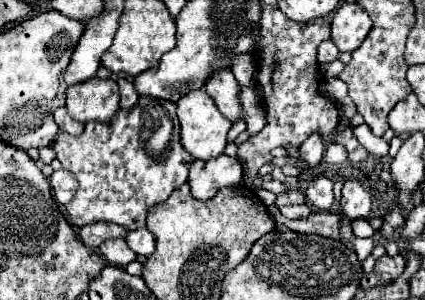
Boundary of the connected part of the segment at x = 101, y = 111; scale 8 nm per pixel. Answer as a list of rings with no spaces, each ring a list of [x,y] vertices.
[[[88,80],[66,90],[68,114],[86,122],[108,122],[118,112],[118,84],[114,80]]]

